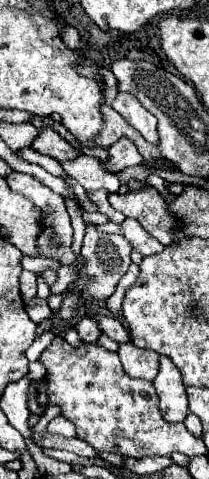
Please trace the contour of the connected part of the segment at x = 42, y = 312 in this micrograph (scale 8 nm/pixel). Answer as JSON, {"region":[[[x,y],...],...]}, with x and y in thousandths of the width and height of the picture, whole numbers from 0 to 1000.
{"region":[[[124,635],[124,653],[134,653],[134,662],[144,662],[144,670],[163,670],[163,674],[191,674],[191,670],[211,670],[220,662],[239,662],[249,658],[249,649],[239,649],[239,641],[211,635]]]}

